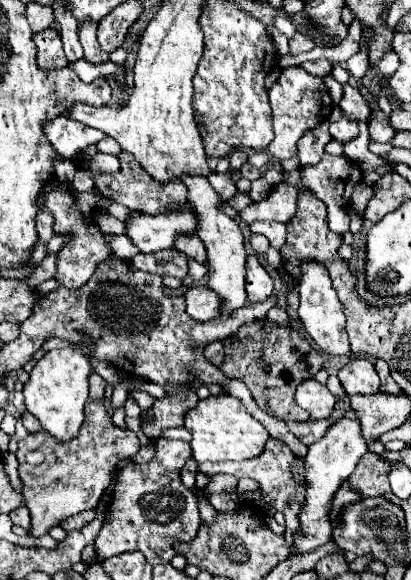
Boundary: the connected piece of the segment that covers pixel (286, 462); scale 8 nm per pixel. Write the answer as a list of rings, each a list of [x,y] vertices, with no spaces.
[[[270,438],[266,442],[266,448],[264,452],[254,458],[254,460],[244,460],[244,462],[220,462],[220,464],[214,464],[214,462],[204,462],[204,464],[198,464],[198,470],[214,476],[214,474],[230,474],[234,478],[254,478],[258,484],[260,484],[260,492],[262,492],[262,498],[266,504],[270,504],[272,508],[284,512],[286,516],[286,544],[292,546],[292,534],[298,530],[300,522],[296,518],[296,514],[300,512],[300,506],[304,504],[304,484],[298,484],[294,482],[292,474],[290,474],[290,462],[294,460],[294,454],[290,452],[290,448],[286,444],[282,444],[280,440],[274,440]]]

